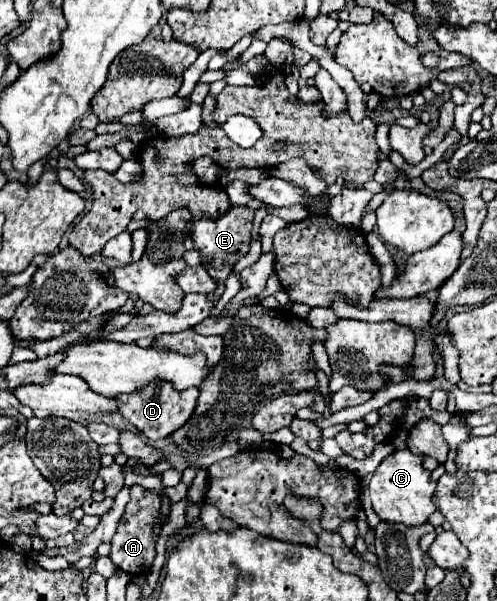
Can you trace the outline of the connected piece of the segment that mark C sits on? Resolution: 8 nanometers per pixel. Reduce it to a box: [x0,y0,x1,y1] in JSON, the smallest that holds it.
[370,449,436,527]

